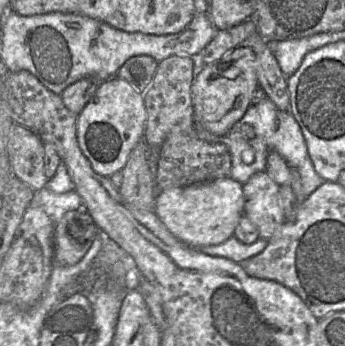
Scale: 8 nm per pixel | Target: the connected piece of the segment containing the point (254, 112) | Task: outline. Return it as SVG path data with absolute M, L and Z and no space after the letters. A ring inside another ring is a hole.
M268 97L263 98L257 105L250 105L244 116L224 135L217 135L206 130L196 120L195 114L194 129L202 140L210 140L227 146L231 156L230 178L242 185L253 174L265 171L267 155L270 150L277 151L291 169L296 169L299 172L303 190L307 197L325 182L314 169L302 130L294 116L290 111L278 109ZM243 125L251 125L253 127L255 131L253 139L244 138L244 134L241 131ZM248 148L252 148L255 153L254 160L250 164L244 163L242 159L242 153Z

